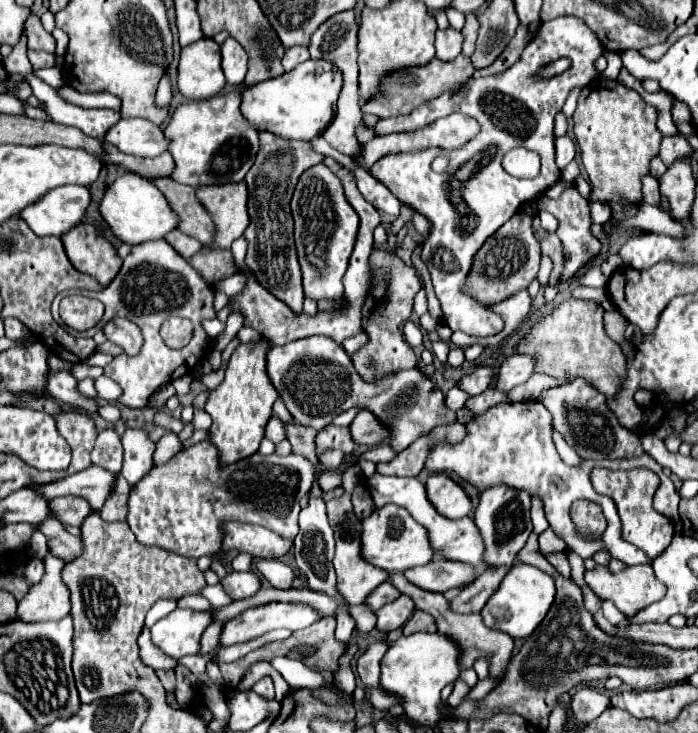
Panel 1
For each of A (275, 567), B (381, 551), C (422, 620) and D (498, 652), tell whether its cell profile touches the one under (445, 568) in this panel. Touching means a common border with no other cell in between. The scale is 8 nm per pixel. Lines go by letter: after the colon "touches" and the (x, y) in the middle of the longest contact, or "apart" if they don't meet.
A: apart
B: touches (421, 565)
C: apart
D: touches (420, 587)

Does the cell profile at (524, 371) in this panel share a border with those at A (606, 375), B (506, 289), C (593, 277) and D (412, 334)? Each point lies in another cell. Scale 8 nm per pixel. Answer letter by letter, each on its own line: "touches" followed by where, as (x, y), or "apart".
A: touches (535, 358)
B: apart
C: apart
D: apart

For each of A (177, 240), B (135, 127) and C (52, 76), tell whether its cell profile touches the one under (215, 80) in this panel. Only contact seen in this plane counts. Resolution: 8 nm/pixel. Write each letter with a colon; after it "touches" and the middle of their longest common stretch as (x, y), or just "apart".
A: apart
B: apart
C: apart

